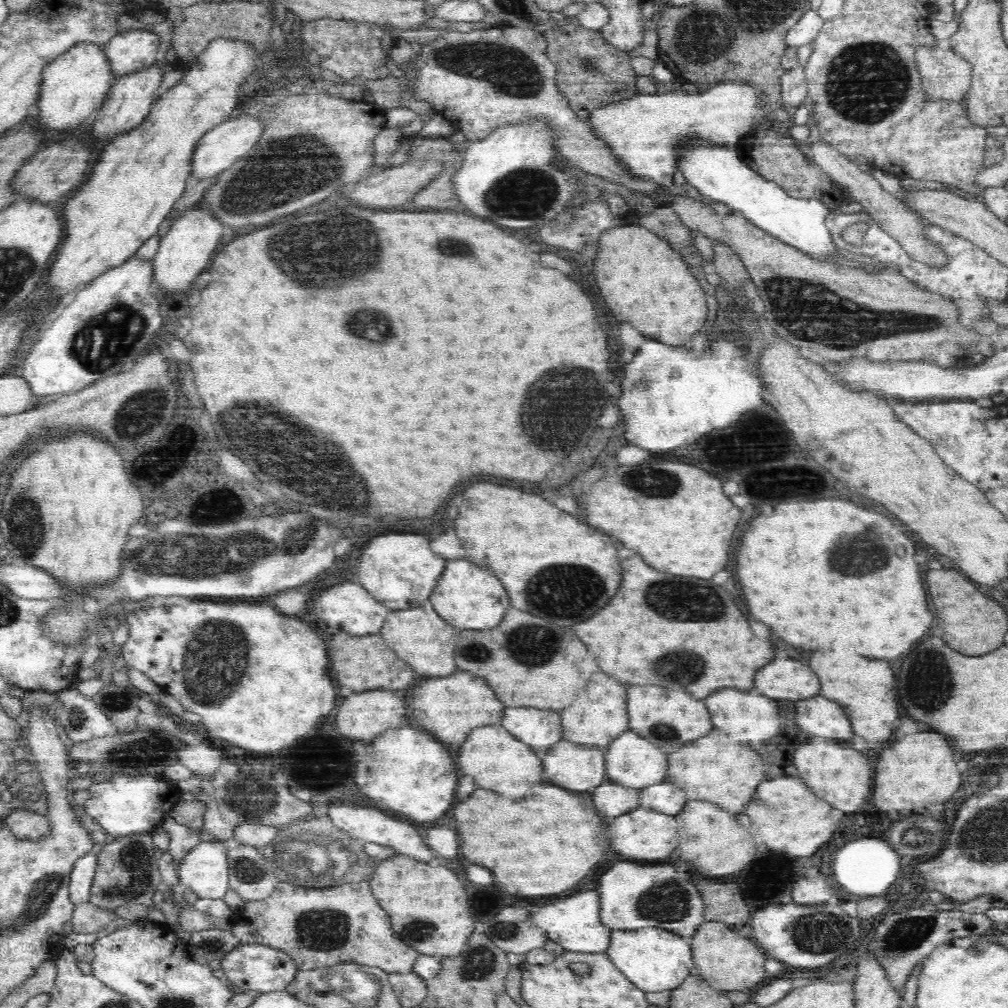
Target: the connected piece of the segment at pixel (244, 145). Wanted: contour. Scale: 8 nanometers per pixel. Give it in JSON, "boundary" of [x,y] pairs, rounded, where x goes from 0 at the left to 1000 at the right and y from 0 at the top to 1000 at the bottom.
{"boundary":[[[242,111],[234,117],[226,117],[220,123],[212,125],[210,129],[200,135],[194,144],[189,159],[189,177],[192,180],[199,180],[218,174],[224,167],[228,167],[236,157],[245,153],[256,141],[260,130],[261,119]]]}

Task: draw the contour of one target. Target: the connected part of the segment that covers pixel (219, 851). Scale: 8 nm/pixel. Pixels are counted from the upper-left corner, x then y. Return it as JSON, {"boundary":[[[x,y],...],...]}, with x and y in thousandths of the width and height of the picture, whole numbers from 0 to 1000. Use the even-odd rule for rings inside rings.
{"boundary":[[[213,832],[192,839],[179,857],[177,863],[179,879],[190,882],[197,891],[221,892],[224,884],[227,883],[227,862],[225,858],[227,855],[225,850],[227,839],[227,836],[220,836]]]}

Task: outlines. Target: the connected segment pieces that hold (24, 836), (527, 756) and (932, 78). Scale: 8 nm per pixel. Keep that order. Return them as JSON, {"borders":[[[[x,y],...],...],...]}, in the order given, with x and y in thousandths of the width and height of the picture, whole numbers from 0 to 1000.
{"borders":[[[[15,804],[3,814],[8,818],[13,833],[36,834],[50,827],[50,814],[29,804]]],[[[497,718],[470,722],[455,744],[453,760],[472,774],[474,782],[490,784],[508,794],[518,794],[526,786],[522,780],[534,778],[538,768],[537,748],[507,729]]],[[[938,43],[928,48],[928,46],[915,46],[908,53],[911,71],[917,84],[919,100],[946,100],[950,101],[957,97],[964,79],[964,64],[955,56],[949,54]]]]}

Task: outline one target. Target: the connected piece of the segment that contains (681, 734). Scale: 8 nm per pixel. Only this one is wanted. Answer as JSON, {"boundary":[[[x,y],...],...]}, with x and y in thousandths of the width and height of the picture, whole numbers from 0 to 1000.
{"boundary":[[[627,681],[623,683],[621,704],[625,724],[655,741],[662,749],[673,744],[679,738],[704,728],[708,722],[705,708],[697,693],[690,694],[679,685],[651,683],[651,681]]]}

